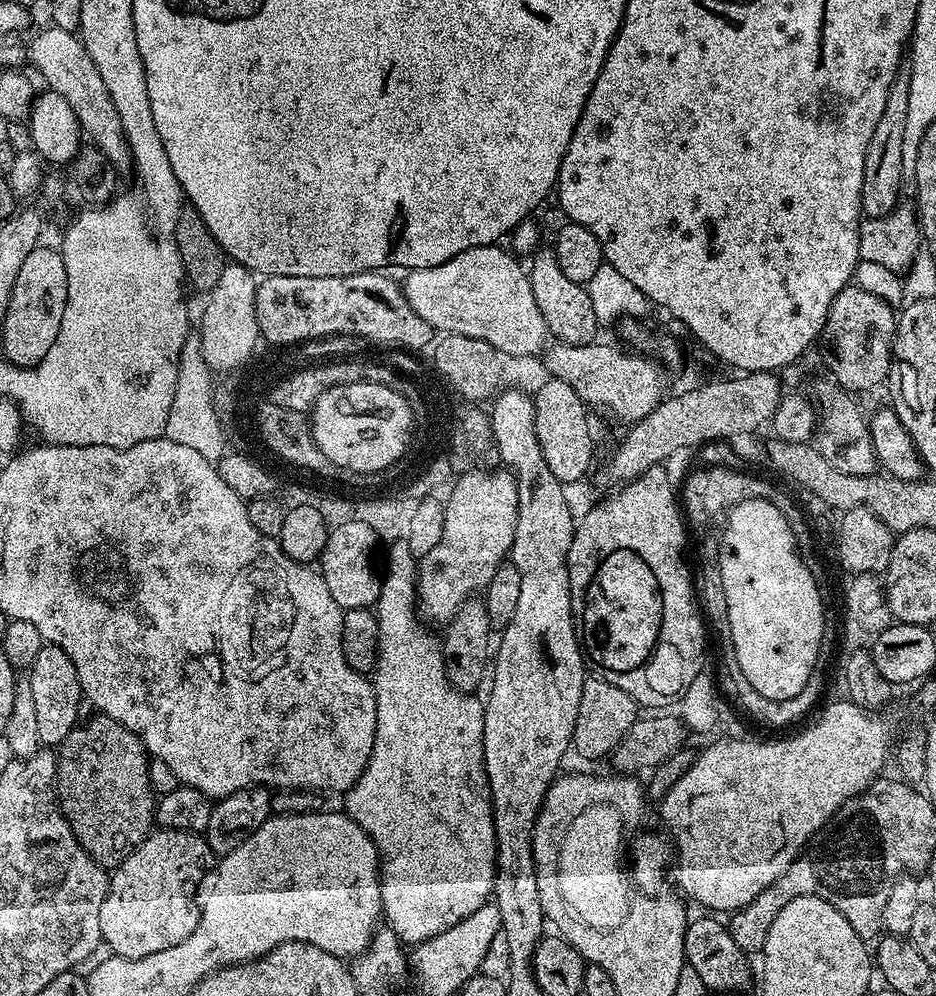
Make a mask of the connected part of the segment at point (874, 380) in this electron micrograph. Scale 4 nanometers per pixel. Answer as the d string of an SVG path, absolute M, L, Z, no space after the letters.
M857 286L843 288L830 306L830 314L826 318L822 333L822 344L828 347L824 360L832 371L829 372L831 379L853 394L861 394L860 392L868 392L871 388L878 387L887 378L888 367L893 367L894 364L892 343L896 340L897 319L897 313L884 301L884 298Z

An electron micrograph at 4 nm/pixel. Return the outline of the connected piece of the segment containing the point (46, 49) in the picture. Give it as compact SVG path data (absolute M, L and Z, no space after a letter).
M45 26L32 41L27 41L26 56L30 64L32 60L33 66L40 71L41 78L48 83L45 85L62 98L66 98L70 110L74 110L74 118L78 118L81 133L87 139L89 136L92 139L89 141L98 150L102 150L104 157L112 163L113 169L131 169L132 151L128 149L128 140L124 137L118 110L102 82L102 74L98 74L98 66L94 66L94 58L90 58L79 35Z

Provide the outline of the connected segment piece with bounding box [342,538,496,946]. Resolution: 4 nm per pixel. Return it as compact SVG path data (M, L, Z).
M397 538L388 548L388 565L382 568L380 581L380 597L377 598L374 611L378 618L378 654L376 666L371 673L372 689L376 695L376 733L374 734L374 750L368 759L368 765L358 778L354 787L349 788L343 797L343 811L350 819L358 822L362 830L374 843L380 853L380 889L384 903L383 919L387 927L394 930L394 934L405 946L415 946L450 930L450 926L458 926L462 918L470 918L474 910L489 903L493 895L492 887L496 881L496 830L492 817L492 798L488 795L488 776L484 772L484 705L475 695L460 692L448 681L444 669L442 644L436 640L416 621L418 601L416 598L416 569L418 557L410 550L408 541Z

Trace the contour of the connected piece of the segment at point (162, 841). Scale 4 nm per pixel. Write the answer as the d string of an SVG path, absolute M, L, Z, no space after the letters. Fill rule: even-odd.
M165 828L163 830L153 831L149 836L147 836L147 838L145 838L145 840L142 841L142 843L140 843L140 845L138 845L137 848L134 849L128 857L126 857L126 859L120 861L120 863L116 865L108 881L108 893L106 894L106 898L102 902L102 910L98 914L98 922L100 923L100 939L101 941L103 941L103 943L108 945L109 953L114 956L121 956L122 958L130 958L131 960L133 960L134 958L146 958L146 954L158 954L158 950L170 950L170 946L178 946L178 942L182 942L186 938L190 938L190 934L194 934L194 926L198 926L198 918L200 917L201 910L201 905L198 903L198 896L196 900L196 891L199 890L200 883L202 883L204 880L204 875L206 875L205 880L209 875L210 865L213 863L213 860L214 857L212 855L212 851L210 850L210 846L208 845L208 843L206 843L203 835L201 835L201 833L199 832L183 832L182 830L170 830L169 828Z

